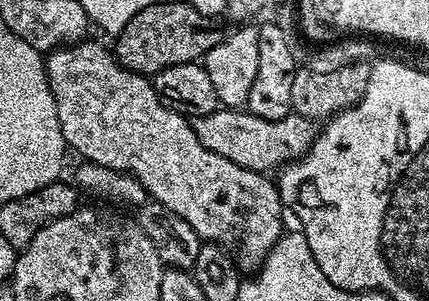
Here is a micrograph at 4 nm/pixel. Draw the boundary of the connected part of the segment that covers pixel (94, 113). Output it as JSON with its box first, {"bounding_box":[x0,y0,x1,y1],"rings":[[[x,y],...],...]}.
{"bounding_box":[44,40,286,272],"rings":[[[93,40],[65,44],[49,53],[44,63],[48,87],[58,108],[58,124],[69,151],[77,150],[83,161],[111,170],[133,174],[149,199],[174,212],[208,244],[222,247],[244,272],[255,272],[285,233],[286,207],[280,200],[275,181],[259,170],[247,170],[218,152],[210,152],[198,140],[195,125],[177,110],[172,110],[156,95],[145,75],[135,74],[116,61],[113,51]]]}

